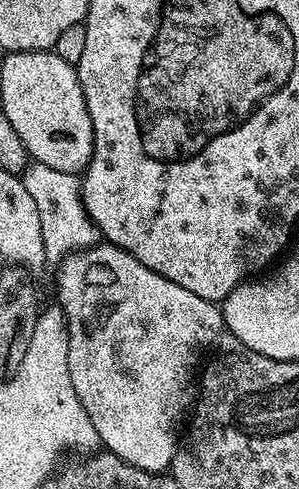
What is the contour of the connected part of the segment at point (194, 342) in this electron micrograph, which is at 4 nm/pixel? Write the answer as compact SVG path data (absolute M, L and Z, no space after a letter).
M99 242L92 248L82 252L73 252L57 265L58 268L58 300L62 313L66 316L68 326L68 374L72 378L72 386L88 414L92 418L92 426L96 426L96 434L101 447L105 451L116 454L124 462L136 466L140 470L165 473L173 465L174 455L180 443L178 423L191 411L196 400L196 373L203 359L202 351L213 349L218 337L224 331L221 307L215 301L200 298L200 294L192 294L192 290L184 290L184 286L176 286L176 282L168 282L160 274L148 270L144 262L140 262L132 254L114 244Z

